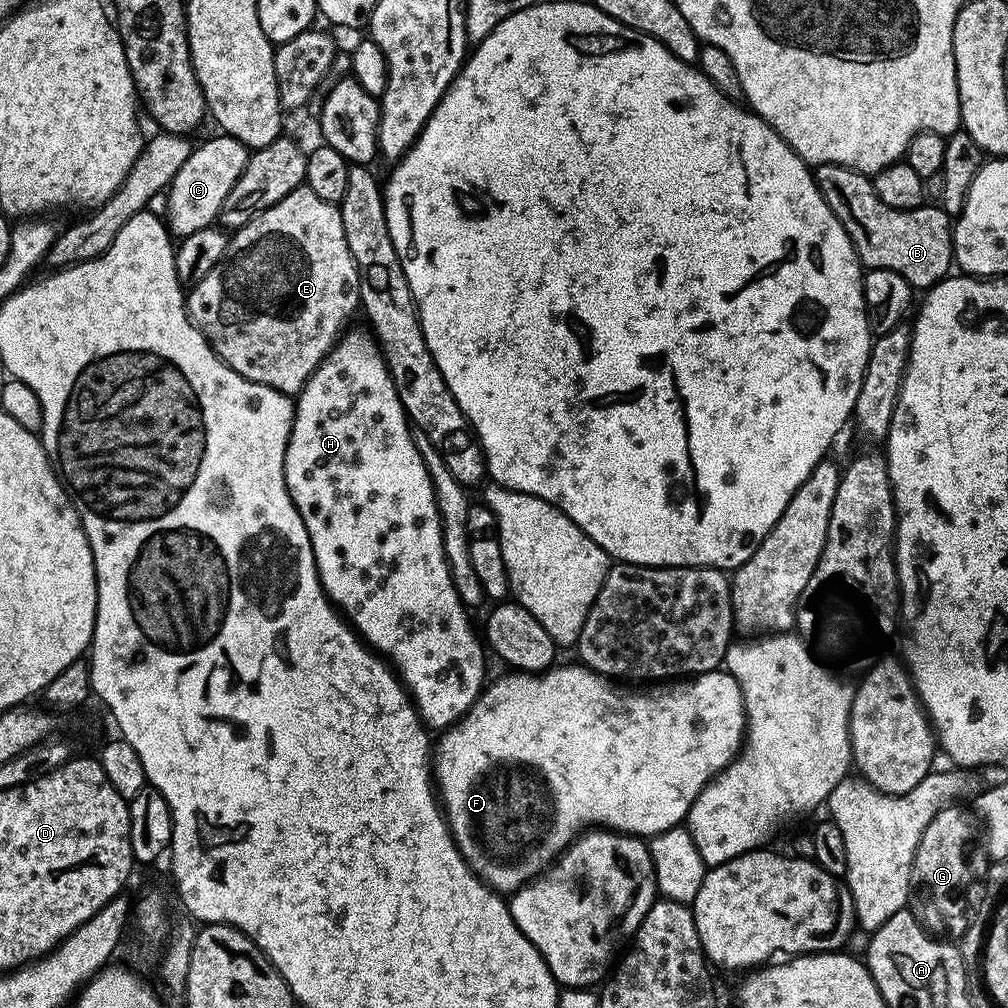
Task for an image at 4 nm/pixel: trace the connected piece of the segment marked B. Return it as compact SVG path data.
M837 164L815 165L814 175L816 185L826 198L830 210L842 222L846 234L856 251L856 257L860 259L865 269L877 268L878 270L894 270L894 274L902 274L906 282L916 290L927 290L940 283L953 271L954 257L952 255L952 230L954 227L953 217L945 214L939 206L921 206L914 210L894 210L894 206L886 206L882 198L874 190L871 179L863 172L856 172L853 168L838 166Z

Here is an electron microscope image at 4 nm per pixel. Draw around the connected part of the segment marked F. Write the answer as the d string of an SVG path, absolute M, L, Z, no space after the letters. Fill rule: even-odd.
M573 662L573 664L564 664L559 666L553 666L543 672L522 672L519 670L509 671L509 676L500 676L496 681L489 683L487 687L481 691L478 699L474 702L472 709L465 714L462 719L451 728L447 729L443 733L444 736L438 740L438 747L434 752L434 780L438 785L438 796L442 801L442 811L448 821L448 828L452 832L452 840L456 844L456 849L462 854L462 858L467 862L468 867L488 885L489 888L493 888L495 892L501 894L511 894L516 891L517 888L524 887L530 880L536 879L537 876L543 873L544 869L549 867L555 861L556 857L576 839L585 830L592 830L599 826L604 830L611 830L613 832L622 832L629 836L635 836L637 838L651 838L657 836L660 832L665 832L671 828L677 827L687 817L690 806L698 798L698 794L708 781L714 779L722 769L728 767L733 760L736 759L741 747L742 741L746 735L746 717L744 714L744 699L742 698L742 690L738 686L738 682L733 678L726 670L717 670L715 672L702 672L699 676L689 679L687 682L656 682L648 688L645 692L627 692L624 688L615 688L613 681L609 677L601 676L600 673L592 671L591 668L585 668L583 664L579 662Z

